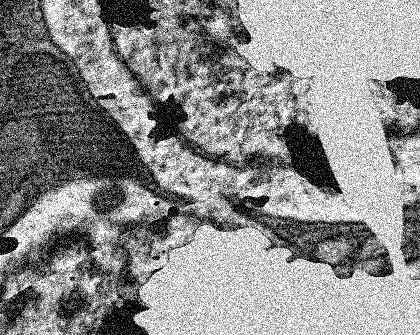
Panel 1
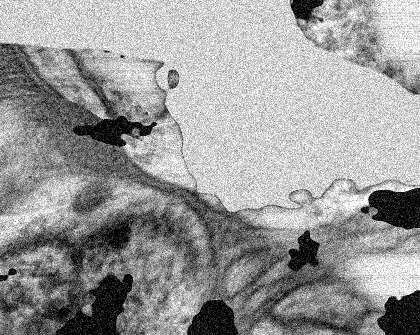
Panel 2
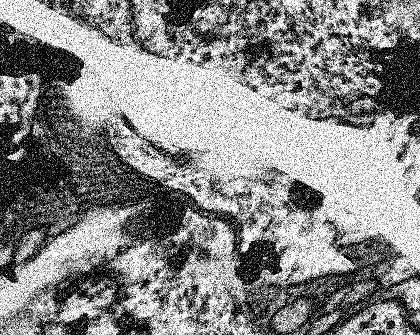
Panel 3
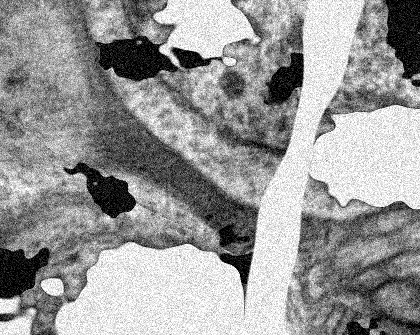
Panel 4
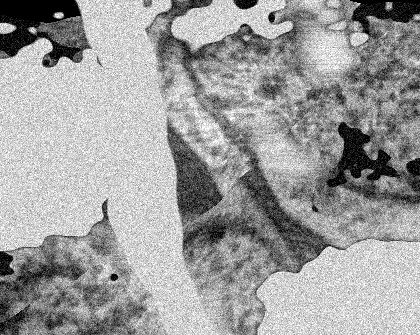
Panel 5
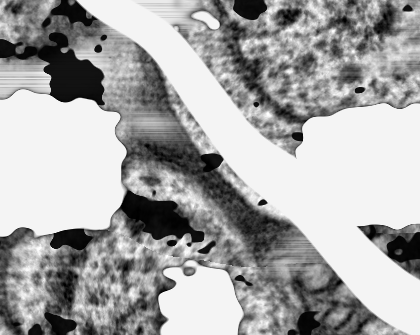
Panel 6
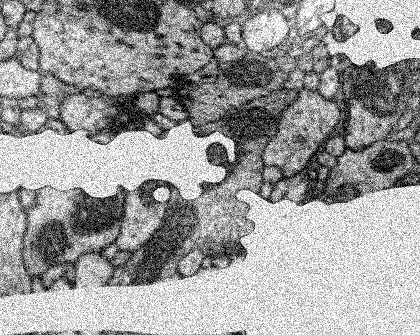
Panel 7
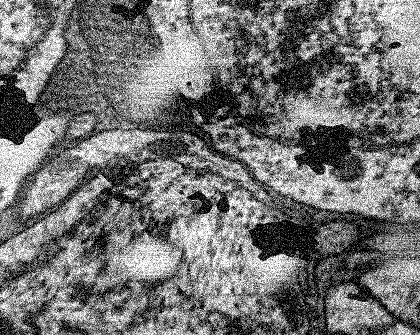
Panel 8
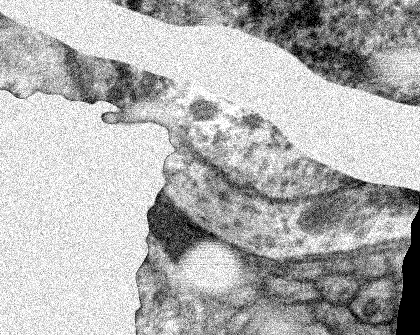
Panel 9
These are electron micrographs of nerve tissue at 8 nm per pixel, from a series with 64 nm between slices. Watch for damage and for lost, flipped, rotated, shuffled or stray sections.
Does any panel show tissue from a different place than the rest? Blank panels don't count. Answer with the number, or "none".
7

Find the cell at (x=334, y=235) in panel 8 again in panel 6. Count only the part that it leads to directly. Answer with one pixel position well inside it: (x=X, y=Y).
(x=315, y=276)

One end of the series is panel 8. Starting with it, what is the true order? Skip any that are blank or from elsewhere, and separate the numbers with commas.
8, 3, 1, 2, 5, 6, 4, 9

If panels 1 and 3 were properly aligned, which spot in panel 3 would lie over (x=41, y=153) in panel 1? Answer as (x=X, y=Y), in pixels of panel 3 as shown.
(x=63, y=197)

